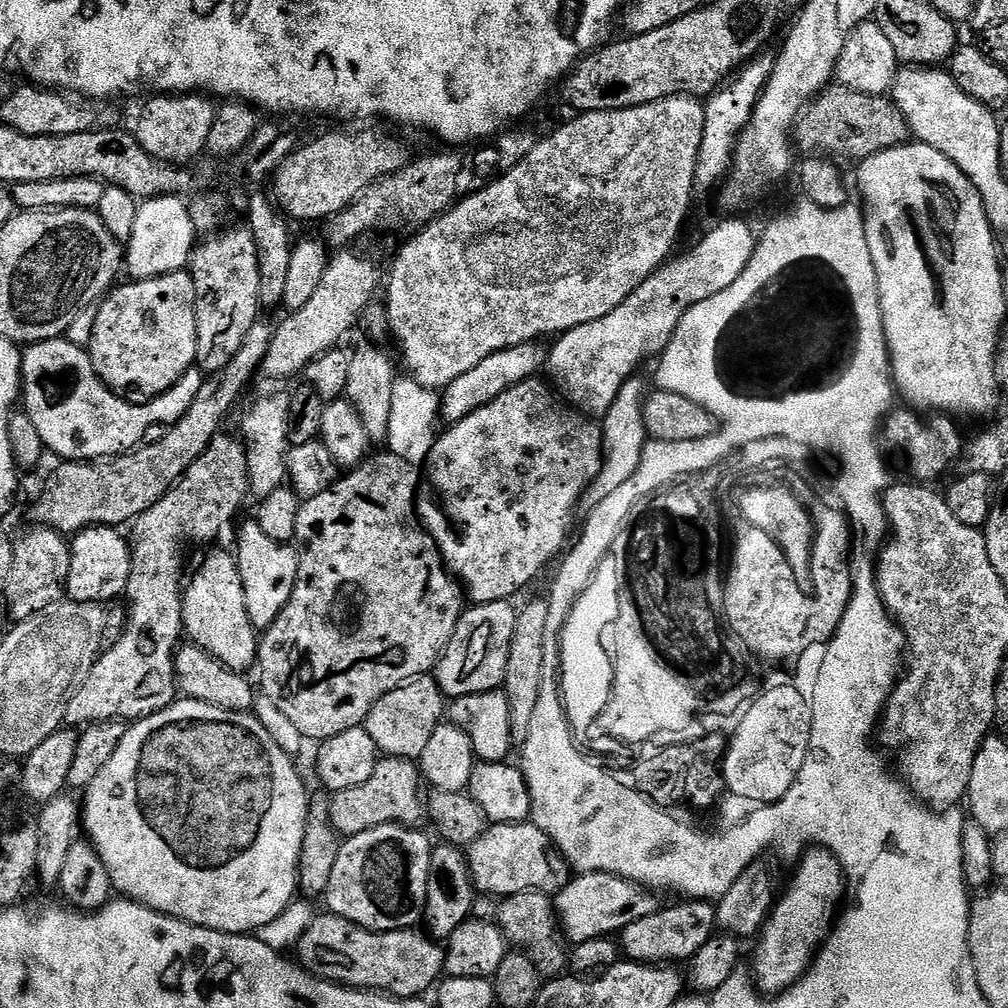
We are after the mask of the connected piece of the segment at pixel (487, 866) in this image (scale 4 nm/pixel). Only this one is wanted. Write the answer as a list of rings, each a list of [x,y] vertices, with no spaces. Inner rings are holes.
[[[531,822],[523,824],[492,824],[478,842],[466,849],[472,885],[481,897],[503,898],[523,892],[555,894],[568,885],[570,869],[552,845]]]

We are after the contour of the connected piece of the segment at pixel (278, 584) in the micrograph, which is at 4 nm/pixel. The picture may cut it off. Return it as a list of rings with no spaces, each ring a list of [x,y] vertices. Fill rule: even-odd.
[[[248,518],[240,528],[234,555],[236,569],[240,571],[242,578],[242,590],[246,594],[246,614],[250,614],[250,622],[257,630],[267,630],[276,621],[286,602],[290,602],[300,565],[297,549],[274,542],[274,538],[269,538],[262,526],[258,526],[256,519]]]

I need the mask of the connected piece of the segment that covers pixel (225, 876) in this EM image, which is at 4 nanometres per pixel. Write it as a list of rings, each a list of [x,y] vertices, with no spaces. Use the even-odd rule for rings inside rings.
[[[177,699],[170,707],[148,716],[145,720],[135,721],[125,731],[118,750],[106,762],[106,767],[90,782],[82,796],[82,832],[92,849],[102,860],[110,876],[113,889],[121,897],[130,899],[135,904],[183,920],[199,928],[209,928],[219,932],[254,934],[262,926],[274,922],[282,910],[292,903],[298,892],[297,868],[302,852],[302,840],[306,831],[309,789],[304,789],[304,780],[295,768],[293,757],[286,755],[268,739],[262,722],[251,711],[227,712],[210,706],[206,702]]]

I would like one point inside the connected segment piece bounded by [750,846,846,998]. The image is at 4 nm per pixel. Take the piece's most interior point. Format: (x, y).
(803, 915)

